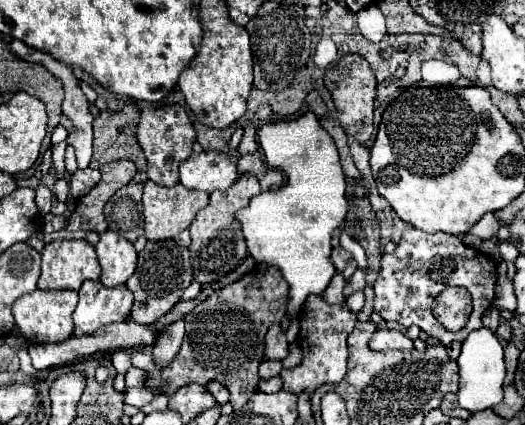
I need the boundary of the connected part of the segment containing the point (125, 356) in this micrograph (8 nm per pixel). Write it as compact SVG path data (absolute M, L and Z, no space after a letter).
M138 344L138 346L130 346L130 348L114 350L114 352L110 354L112 366L114 366L116 372L120 372L120 374L122 374L122 372L128 372L128 370L132 368L132 362L130 362L132 354L134 354L134 352L146 352L146 350L150 350L148 344Z

